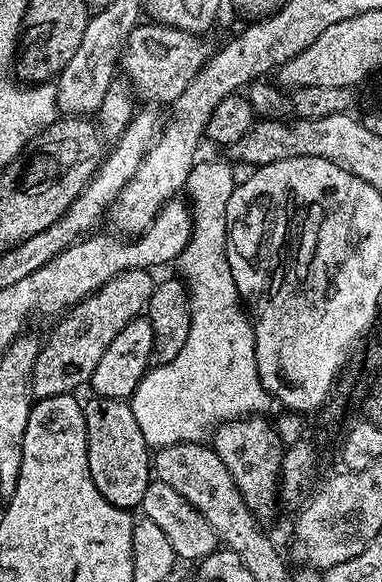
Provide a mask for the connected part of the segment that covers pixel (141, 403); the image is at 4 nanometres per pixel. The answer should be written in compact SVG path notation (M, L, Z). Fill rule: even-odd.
M199 159L188 174L184 189L194 225L188 238L188 246L184 246L184 250L179 254L176 267L182 271L181 279L185 283L186 291L190 293L188 342L184 342L180 354L176 354L172 362L151 367L128 400L132 414L136 414L136 422L140 425L140 434L144 434L146 443L154 450L173 444L201 444L209 441L219 424L241 420L243 416L251 414L265 413L265 408L272 404L272 397L260 382L256 370L254 326L243 305L242 296L232 282L232 272L228 266L226 211L235 183L230 164L223 160Z

